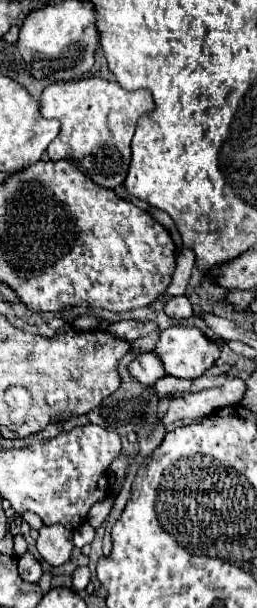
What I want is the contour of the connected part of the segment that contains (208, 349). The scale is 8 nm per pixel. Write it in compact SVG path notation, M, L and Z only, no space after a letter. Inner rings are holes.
M175 325L161 331L153 351L163 363L167 375L179 379L197 379L219 357L221 345L211 341L195 327Z

